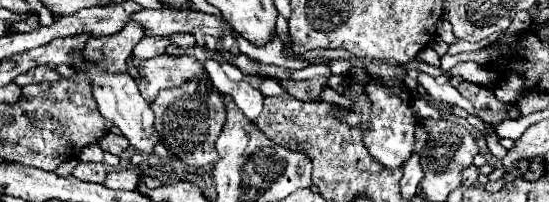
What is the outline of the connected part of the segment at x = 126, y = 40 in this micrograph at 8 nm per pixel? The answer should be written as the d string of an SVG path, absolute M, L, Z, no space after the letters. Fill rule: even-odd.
M127 22L117 34L89 38L83 52L87 52L91 60L107 60L107 68L115 68L115 72L127 72L127 56L143 36L147 36L147 32L139 22Z

